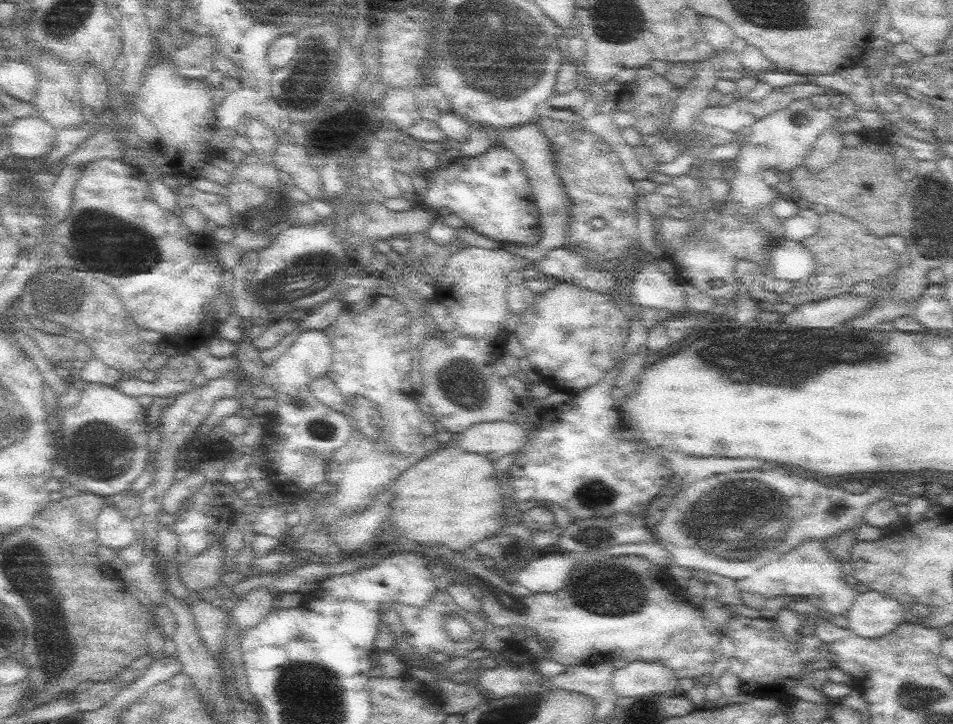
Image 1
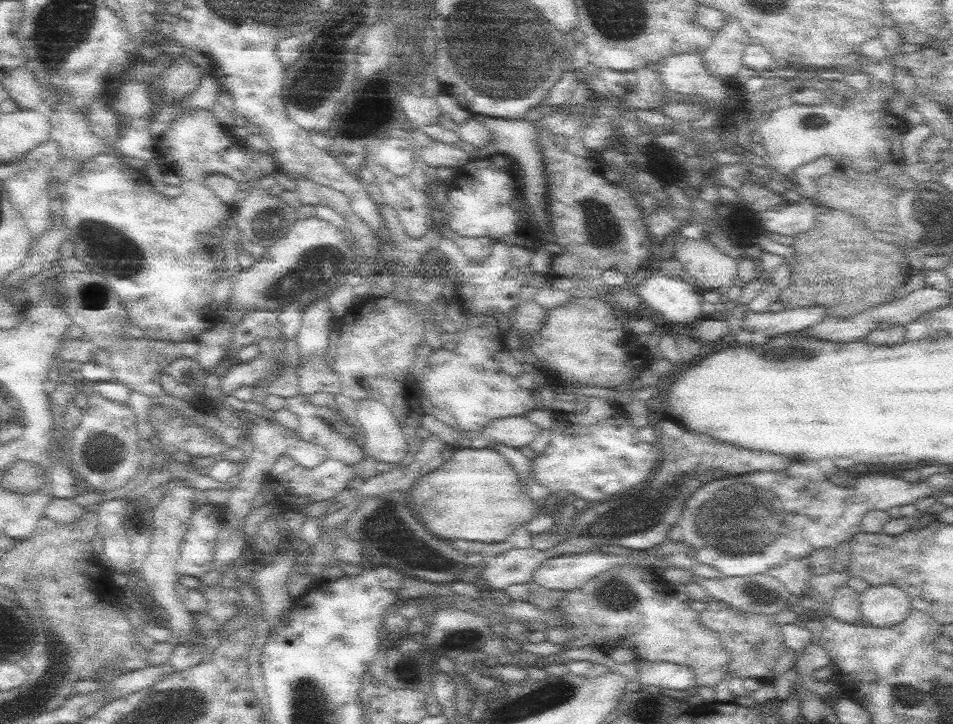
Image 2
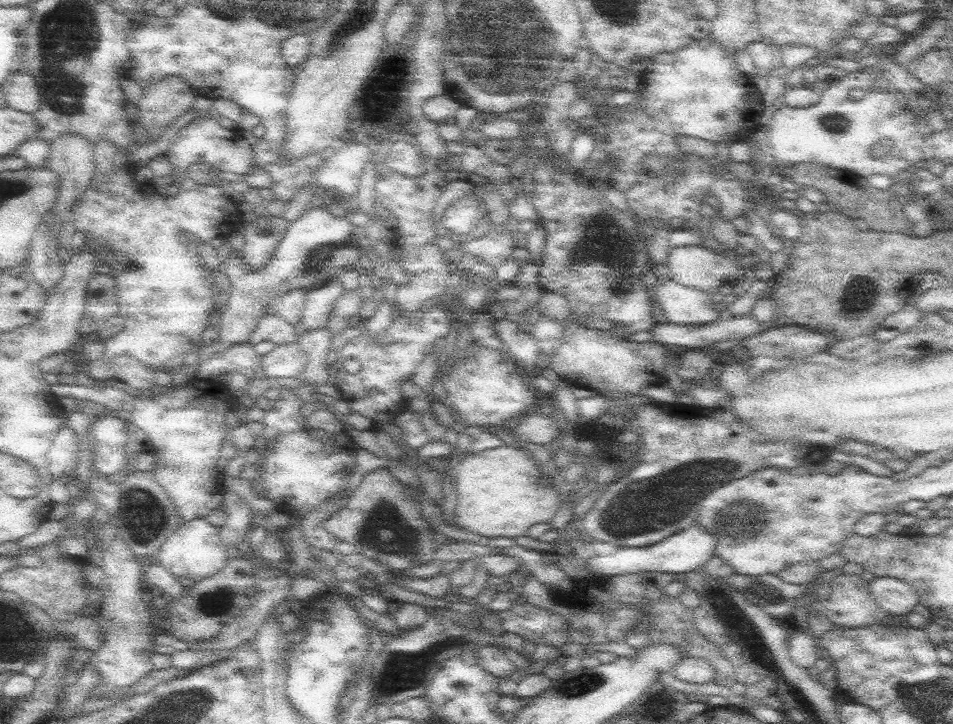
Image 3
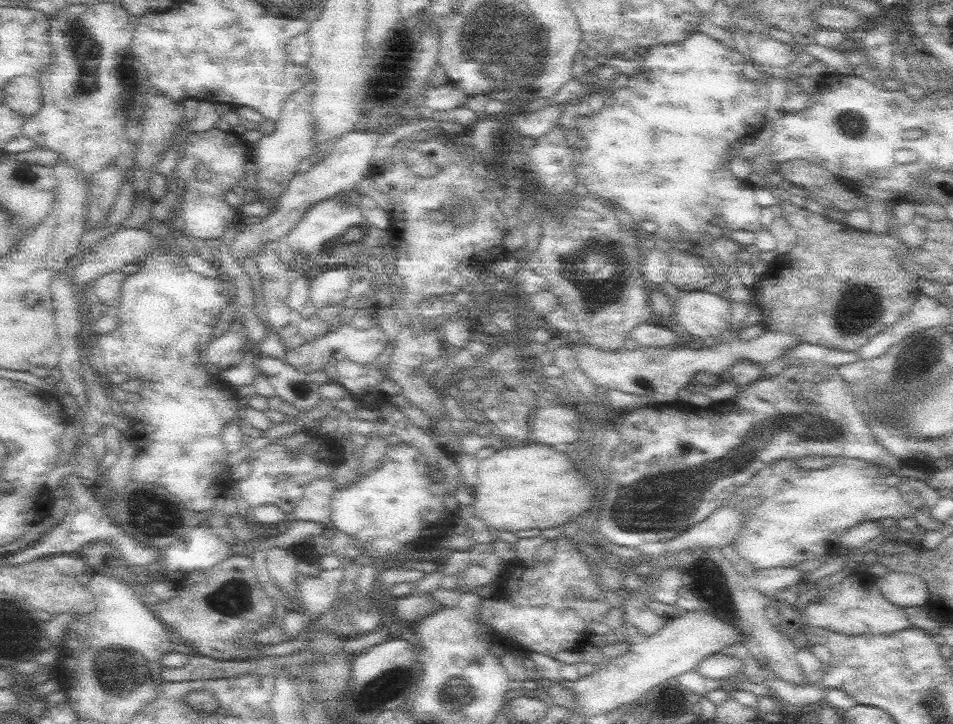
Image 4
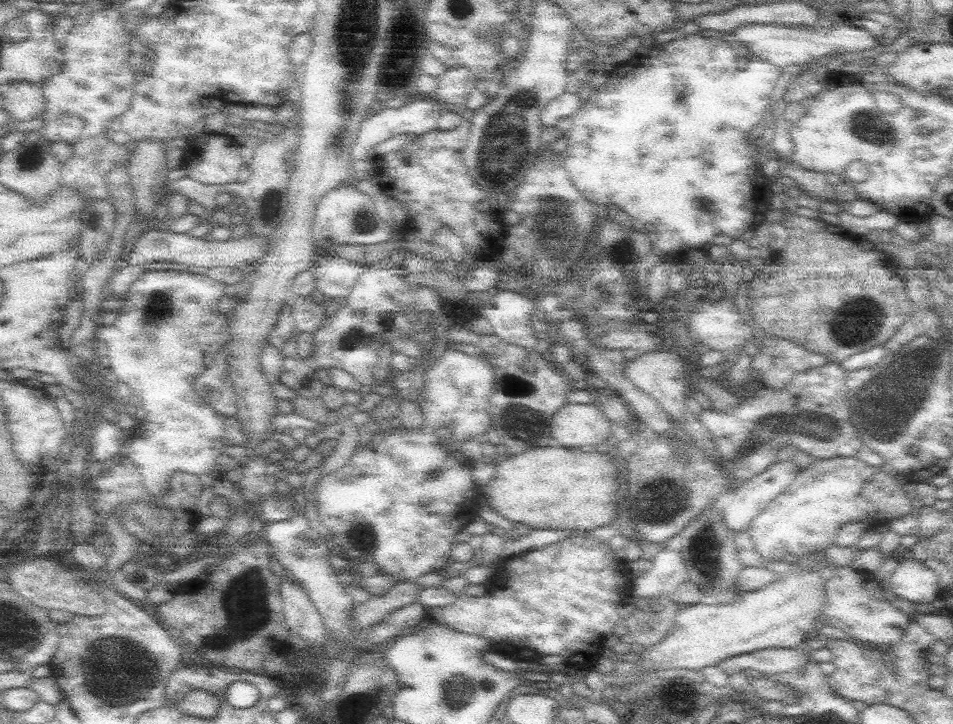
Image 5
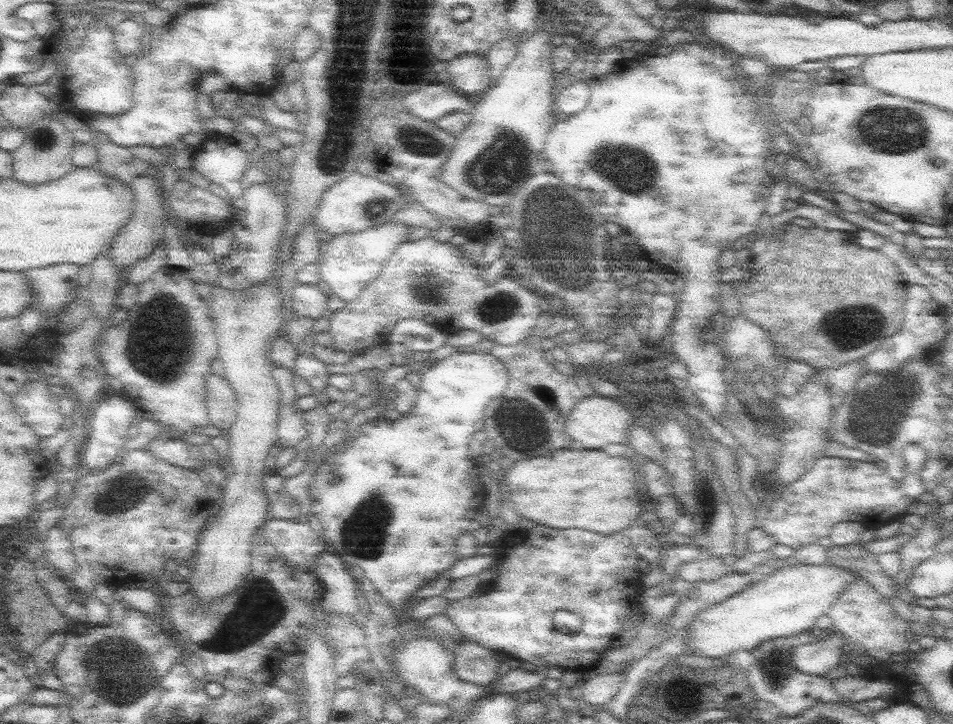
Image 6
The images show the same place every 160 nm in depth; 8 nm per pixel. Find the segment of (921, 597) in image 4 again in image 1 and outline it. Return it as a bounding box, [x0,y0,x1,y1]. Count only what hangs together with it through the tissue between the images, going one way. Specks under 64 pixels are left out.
[845,590,906,639]

